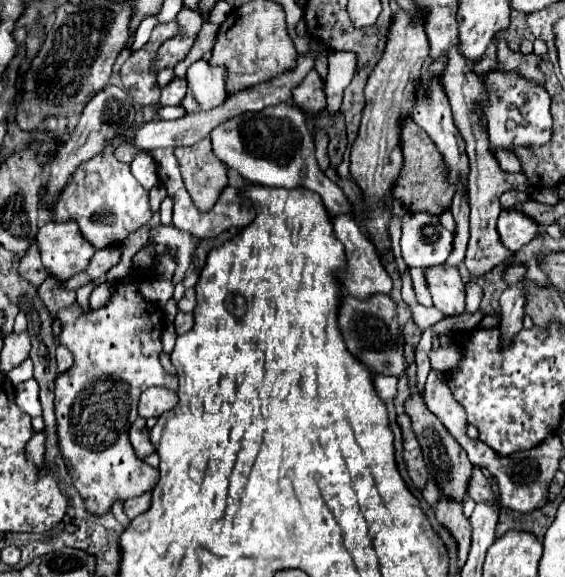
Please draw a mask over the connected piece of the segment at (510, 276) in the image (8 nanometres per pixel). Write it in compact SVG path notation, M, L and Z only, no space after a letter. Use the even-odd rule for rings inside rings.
M512 264L506 272L504 272L504 280L508 282L508 284L514 284L514 282L518 282L518 280L522 280L522 276L524 276L524 272L526 272L526 268L524 266L518 266L518 264Z

